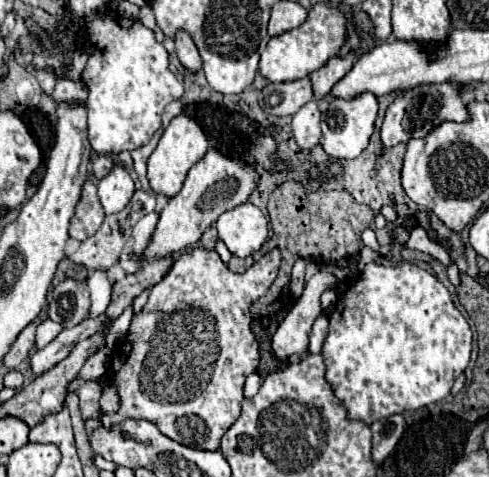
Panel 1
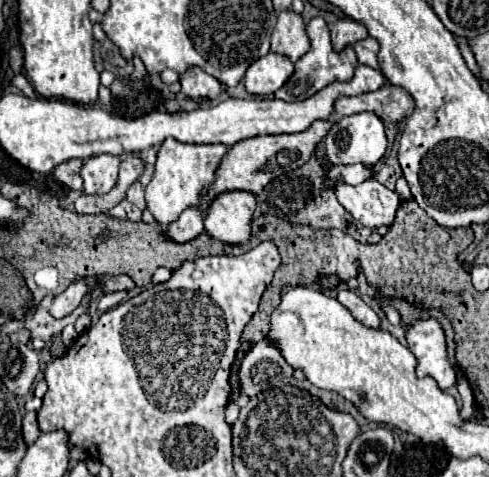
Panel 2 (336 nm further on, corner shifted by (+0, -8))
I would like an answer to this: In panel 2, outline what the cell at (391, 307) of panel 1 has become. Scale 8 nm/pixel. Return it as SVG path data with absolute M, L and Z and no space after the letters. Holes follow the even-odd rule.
M420 320L408 328L408 348L418 360L418 374L432 376L438 388L448 390L456 386L456 370L448 362L444 330L436 320Z

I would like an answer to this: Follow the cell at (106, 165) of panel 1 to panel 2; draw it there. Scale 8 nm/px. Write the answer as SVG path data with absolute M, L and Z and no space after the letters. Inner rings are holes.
M72 158L68 162L62 162L58 166L54 166L52 170L52 176L62 182L64 186L72 188L72 190L82 190L82 178L80 178L80 166L82 166L82 160L78 158Z

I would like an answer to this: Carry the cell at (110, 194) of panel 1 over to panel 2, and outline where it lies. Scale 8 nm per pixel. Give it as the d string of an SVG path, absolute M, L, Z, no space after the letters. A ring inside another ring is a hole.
M98 154L84 160L80 176L84 180L86 194L106 194L118 180L120 158L112 154Z

